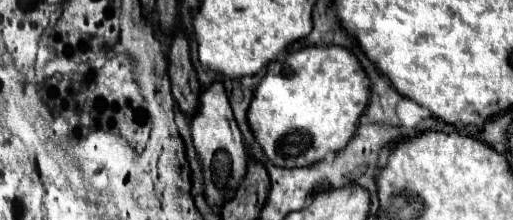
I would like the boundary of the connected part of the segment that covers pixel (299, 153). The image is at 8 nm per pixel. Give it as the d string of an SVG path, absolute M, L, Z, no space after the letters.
M307 46L293 54L287 54L283 60L269 64L265 78L253 92L251 106L247 110L249 128L265 152L265 156L279 168L301 168L311 166L329 154L335 154L347 146L355 134L359 116L367 106L367 76L357 62L357 58L345 48L317 48Z

